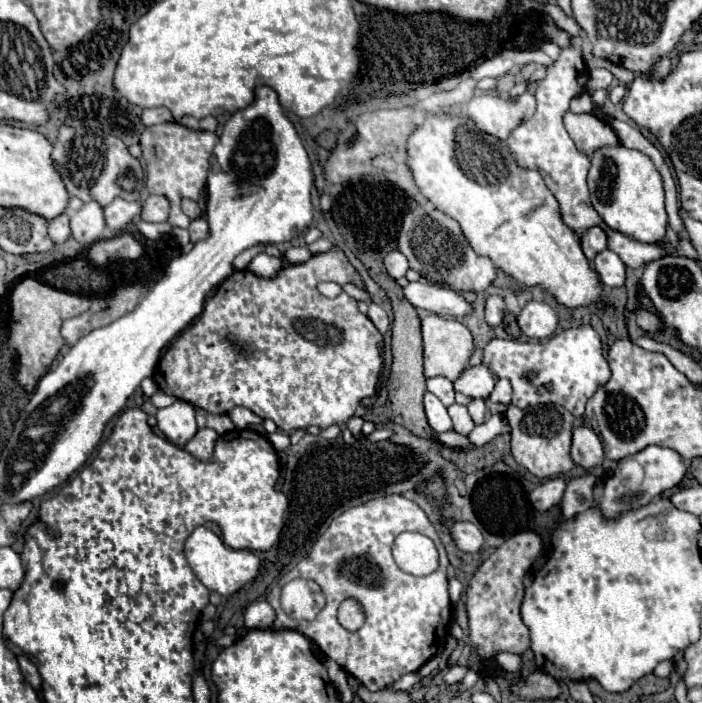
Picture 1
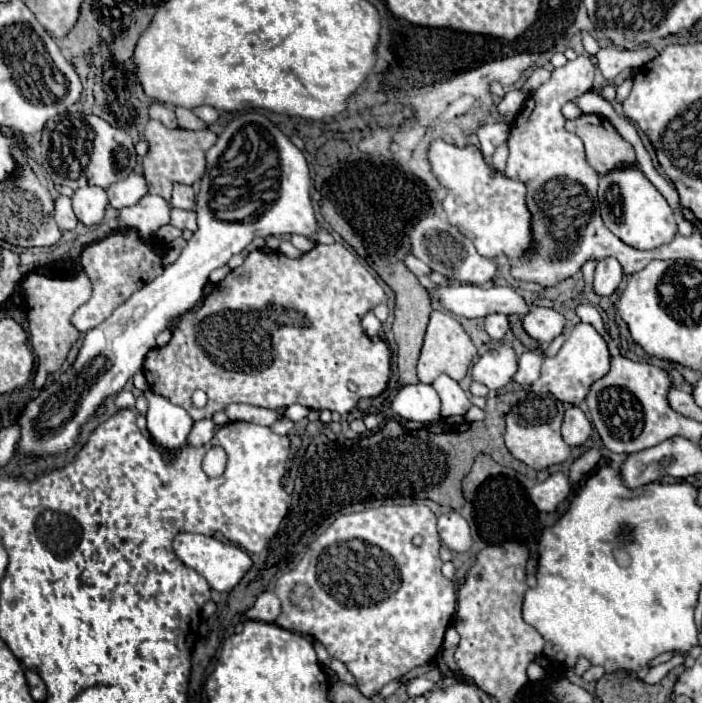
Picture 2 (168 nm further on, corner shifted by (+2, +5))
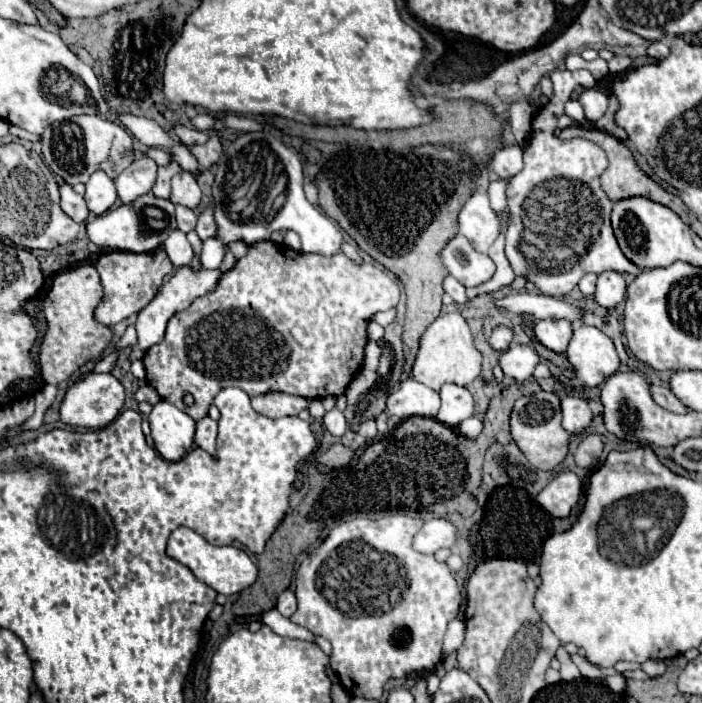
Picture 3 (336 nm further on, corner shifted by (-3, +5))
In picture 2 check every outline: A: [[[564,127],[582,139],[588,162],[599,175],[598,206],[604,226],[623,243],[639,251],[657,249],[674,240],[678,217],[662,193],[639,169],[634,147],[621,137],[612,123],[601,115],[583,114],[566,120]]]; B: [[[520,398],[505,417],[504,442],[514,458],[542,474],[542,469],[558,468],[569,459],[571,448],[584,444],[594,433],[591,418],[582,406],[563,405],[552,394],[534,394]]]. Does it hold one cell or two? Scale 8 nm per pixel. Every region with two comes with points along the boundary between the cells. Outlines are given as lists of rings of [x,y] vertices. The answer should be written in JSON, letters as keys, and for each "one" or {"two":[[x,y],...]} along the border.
{"A":{"two":[[637,166],[616,167],[599,176]]},"B":{"two":[[565,406],[560,433],[563,440],[571,447]]}}

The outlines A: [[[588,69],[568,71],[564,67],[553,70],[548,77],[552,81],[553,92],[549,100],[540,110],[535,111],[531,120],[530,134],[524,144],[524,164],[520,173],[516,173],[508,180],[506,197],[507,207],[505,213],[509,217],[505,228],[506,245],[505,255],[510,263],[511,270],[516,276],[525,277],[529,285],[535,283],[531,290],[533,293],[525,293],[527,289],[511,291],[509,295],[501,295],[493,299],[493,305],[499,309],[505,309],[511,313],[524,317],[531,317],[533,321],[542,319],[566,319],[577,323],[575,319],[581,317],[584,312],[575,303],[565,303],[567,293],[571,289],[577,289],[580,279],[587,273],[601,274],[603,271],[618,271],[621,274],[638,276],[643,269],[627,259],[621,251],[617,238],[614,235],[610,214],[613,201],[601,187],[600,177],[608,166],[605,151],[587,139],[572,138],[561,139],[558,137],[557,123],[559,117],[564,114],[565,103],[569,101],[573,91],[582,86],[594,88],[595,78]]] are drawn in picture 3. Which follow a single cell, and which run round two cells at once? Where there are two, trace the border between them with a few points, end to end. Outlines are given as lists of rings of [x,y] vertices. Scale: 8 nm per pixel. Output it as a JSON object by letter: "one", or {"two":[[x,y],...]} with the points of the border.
{"A":{"two":[[534,290],[549,295],[564,299]]}}

